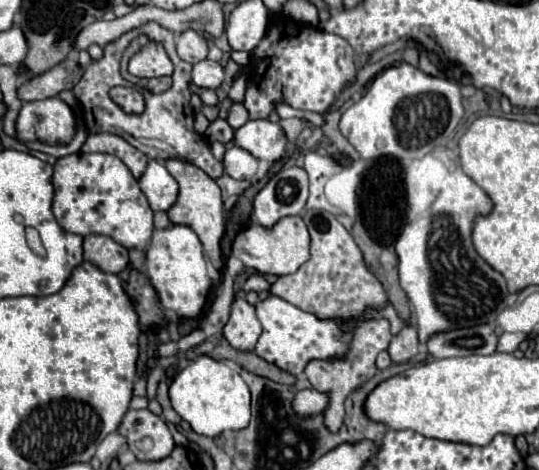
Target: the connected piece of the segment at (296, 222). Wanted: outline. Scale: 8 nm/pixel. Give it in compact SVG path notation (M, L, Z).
M301 216L281 218L273 228L261 228L259 224L249 224L247 230L239 232L233 242L233 256L237 256L247 268L261 274L285 276L297 272L309 260L309 232Z

